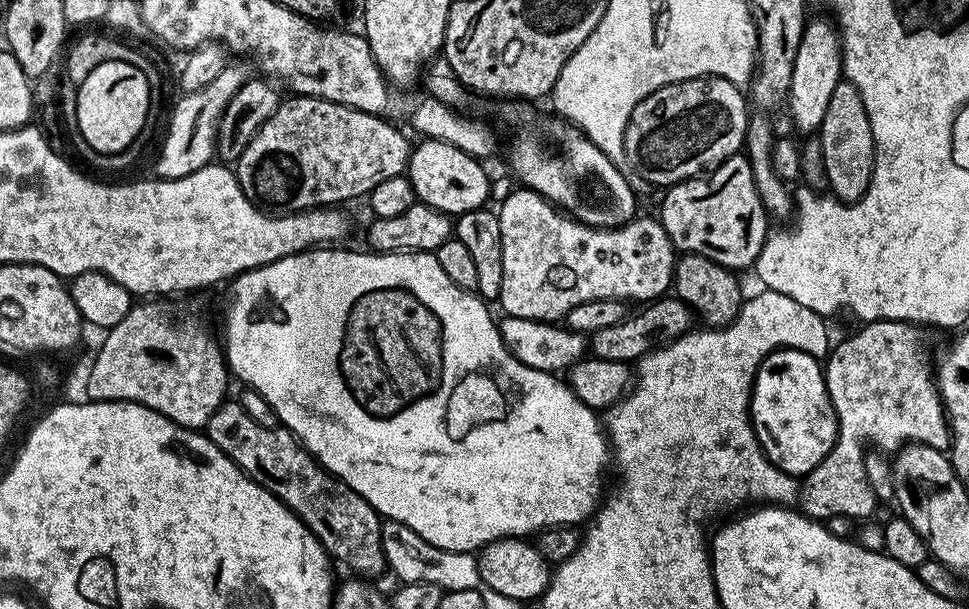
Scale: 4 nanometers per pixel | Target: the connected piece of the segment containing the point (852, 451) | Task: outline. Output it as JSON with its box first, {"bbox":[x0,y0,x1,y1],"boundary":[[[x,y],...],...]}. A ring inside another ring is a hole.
{"bbox":[798,320,952,522],"boundary":[[[870,320],[867,321],[853,336],[848,336],[840,345],[833,347],[827,353],[826,363],[823,365],[824,381],[826,382],[826,390],[830,402],[836,411],[836,427],[838,435],[835,446],[830,450],[830,454],[826,454],[826,458],[822,462],[818,462],[818,466],[813,472],[809,472],[803,477],[802,483],[798,488],[798,508],[804,515],[809,516],[812,520],[821,522],[832,522],[828,520],[836,520],[839,516],[849,516],[852,520],[860,520],[863,516],[868,516],[878,507],[878,501],[874,490],[871,488],[870,479],[866,474],[866,447],[864,448],[864,440],[869,440],[872,446],[880,446],[876,444],[888,444],[889,453],[895,454],[900,451],[906,444],[925,444],[931,448],[947,449],[952,443],[952,429],[948,427],[948,418],[944,411],[944,404],[940,401],[940,390],[936,387],[934,379],[934,364],[928,361],[928,348],[924,345],[924,336],[919,327],[915,324],[910,324],[906,320]]]}

